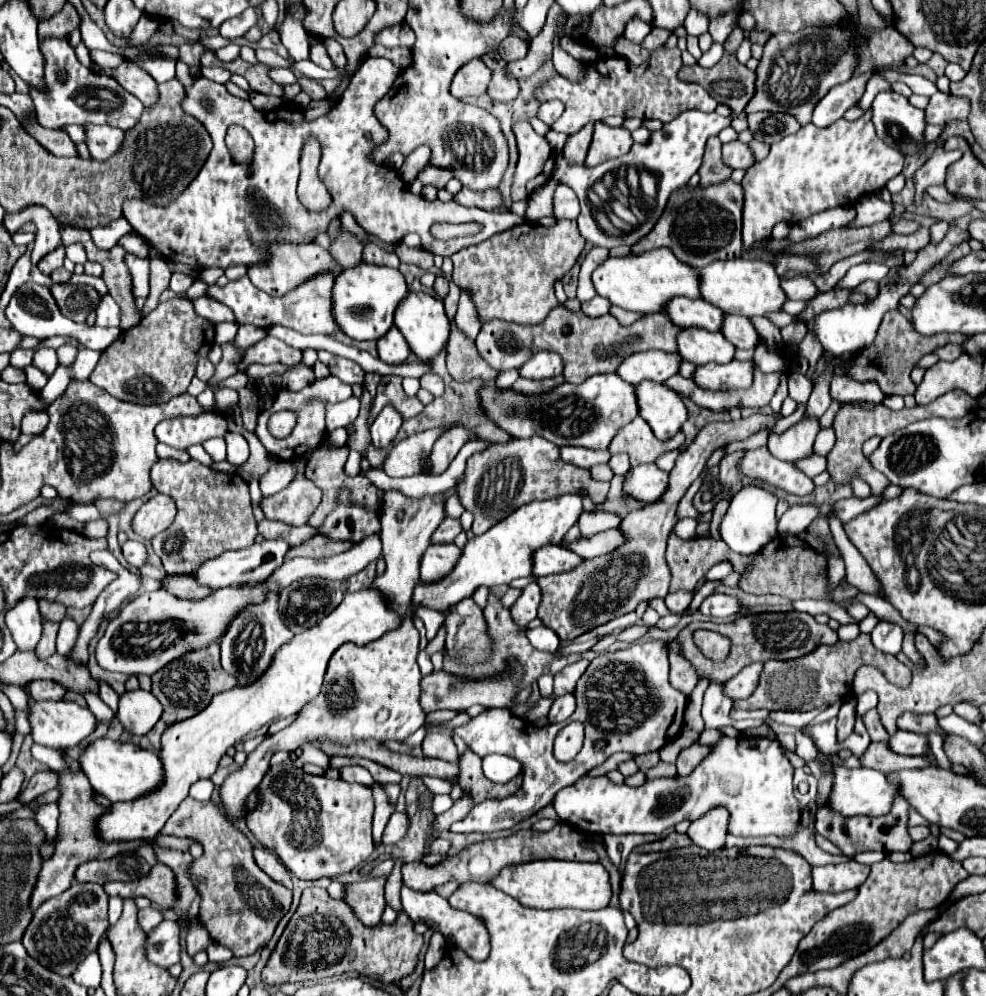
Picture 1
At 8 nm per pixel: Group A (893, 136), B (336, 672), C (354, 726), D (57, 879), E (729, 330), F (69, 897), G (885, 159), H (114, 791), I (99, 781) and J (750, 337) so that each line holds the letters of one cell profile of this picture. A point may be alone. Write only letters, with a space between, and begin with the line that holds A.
A
B C
D
E J
F
G
H I

